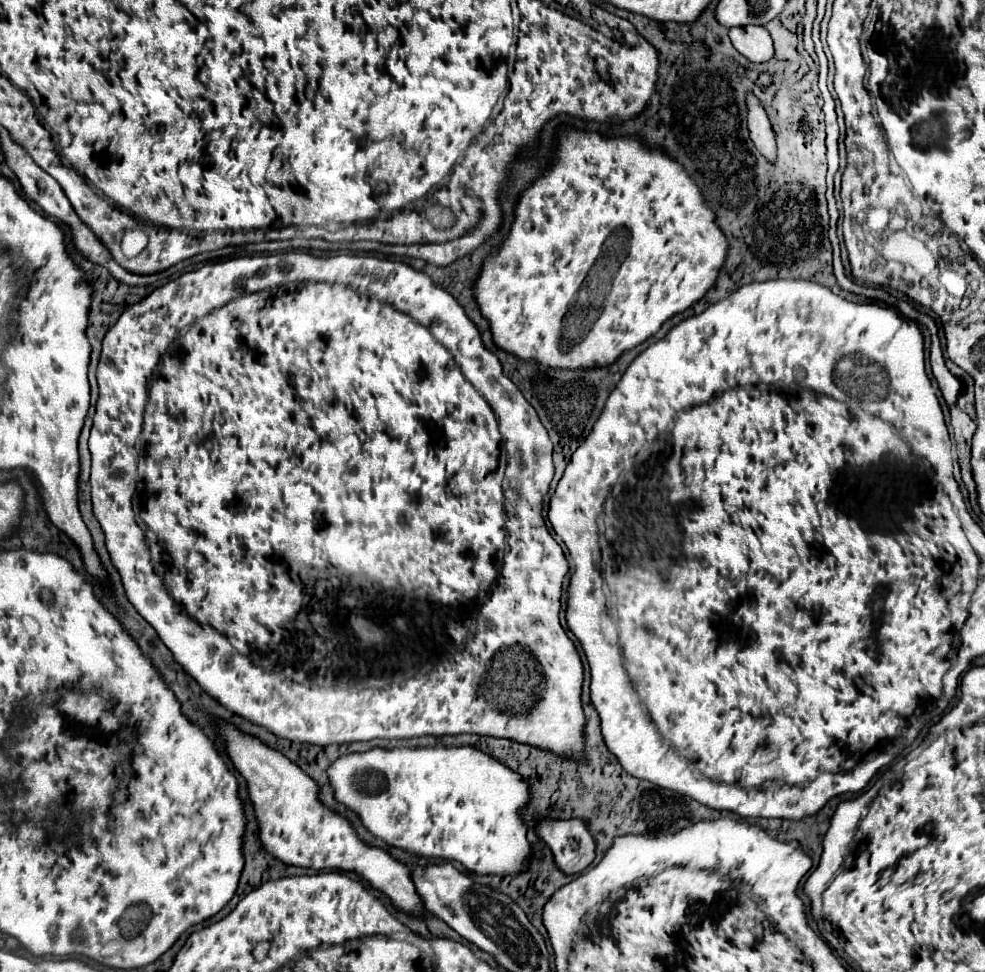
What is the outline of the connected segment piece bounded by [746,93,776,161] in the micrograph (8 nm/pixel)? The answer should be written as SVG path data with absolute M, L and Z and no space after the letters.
M748 93L746 97L748 97L746 103L748 103L750 139L760 149L760 153L764 153L764 157L768 157L772 161L772 159L776 159L776 143L774 143L774 131L770 127L766 111L760 109L762 105L754 93Z

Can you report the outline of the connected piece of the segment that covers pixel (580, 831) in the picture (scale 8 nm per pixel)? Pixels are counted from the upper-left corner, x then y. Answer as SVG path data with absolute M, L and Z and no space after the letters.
M580 819L542 821L538 835L548 843L556 865L560 865L566 875L582 873L596 857L596 843Z

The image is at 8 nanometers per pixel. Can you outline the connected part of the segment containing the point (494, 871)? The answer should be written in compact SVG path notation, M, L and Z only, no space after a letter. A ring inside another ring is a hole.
M464 745L464 747L374 747L364 753L348 753L340 755L328 767L330 785L334 791L334 799L346 809L354 811L362 825L378 839L388 845L410 851L418 857L426 859L448 859L462 863L468 871L480 875L498 875L498 877L516 877L528 871L532 861L532 845L526 839L528 825L524 823L522 809L530 805L530 785L528 781L500 763L496 757L486 755L484 751ZM356 783L368 783L370 787L354 787ZM432 815L438 815L438 823L434 827Z

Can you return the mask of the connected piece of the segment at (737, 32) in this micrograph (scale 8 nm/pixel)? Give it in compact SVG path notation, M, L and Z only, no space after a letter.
M746 25L746 27L732 27L730 29L732 45L752 63L764 63L772 57L772 37L766 27Z

